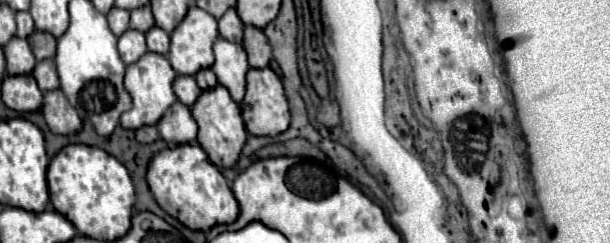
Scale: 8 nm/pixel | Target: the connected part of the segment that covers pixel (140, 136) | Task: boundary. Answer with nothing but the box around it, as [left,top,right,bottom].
[135,125,159,143]

